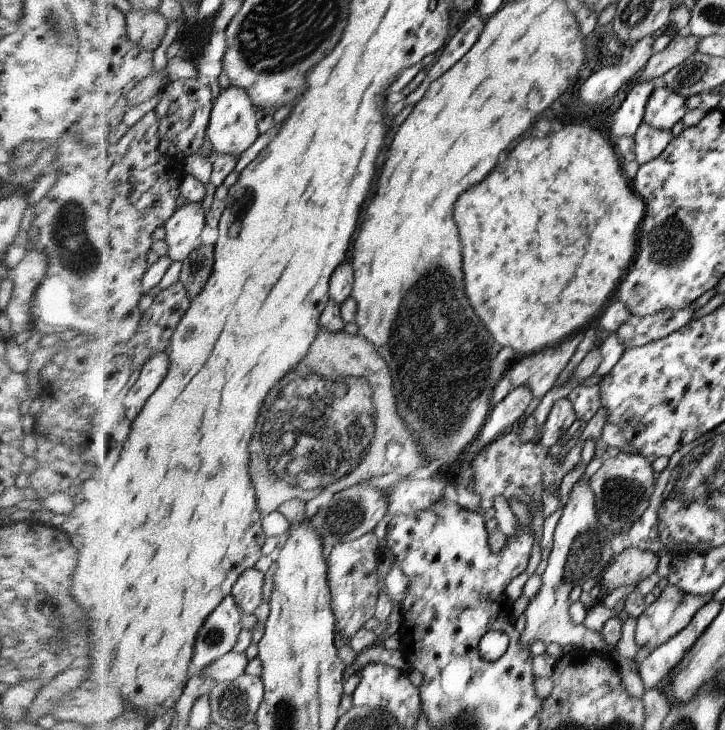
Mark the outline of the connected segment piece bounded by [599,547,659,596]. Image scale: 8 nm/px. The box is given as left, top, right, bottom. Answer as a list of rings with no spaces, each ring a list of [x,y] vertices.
[[[636,547],[624,549],[622,553],[614,555],[614,563],[599,581],[603,588],[602,596],[607,596],[620,586],[637,585],[657,572],[658,563],[658,555],[654,552],[641,551]]]

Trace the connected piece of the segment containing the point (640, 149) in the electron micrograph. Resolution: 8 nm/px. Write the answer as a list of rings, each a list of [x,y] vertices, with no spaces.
[[[642,123],[633,134],[635,140],[635,159],[643,165],[654,160],[665,146],[673,139],[671,131],[656,130],[649,124]]]

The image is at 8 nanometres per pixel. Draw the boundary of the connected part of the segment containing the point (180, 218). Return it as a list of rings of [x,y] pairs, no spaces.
[[[187,202],[176,211],[172,219],[166,223],[166,241],[169,254],[174,262],[185,262],[194,251],[202,245],[202,232],[206,228],[207,215],[202,203]]]

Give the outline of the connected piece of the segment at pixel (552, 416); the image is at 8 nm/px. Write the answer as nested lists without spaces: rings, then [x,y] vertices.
[[[567,396],[559,398],[552,405],[546,422],[542,426],[543,433],[540,443],[543,446],[551,447],[562,438],[570,436],[577,426],[577,416]]]

